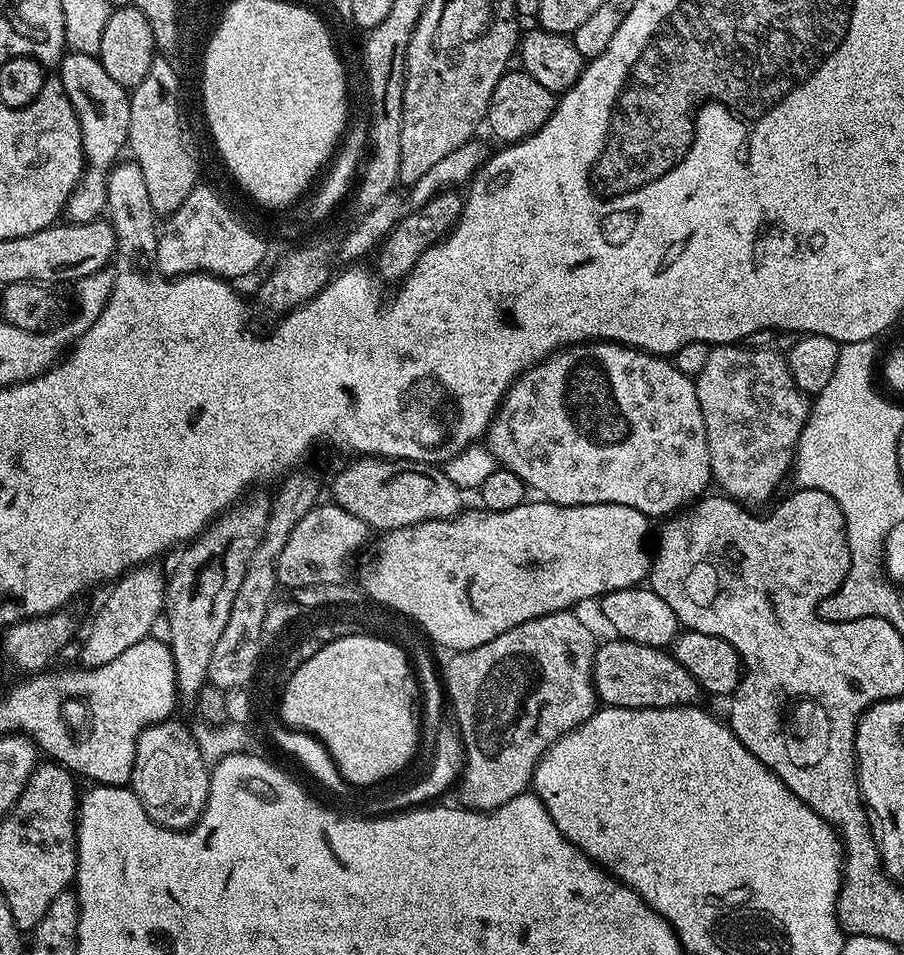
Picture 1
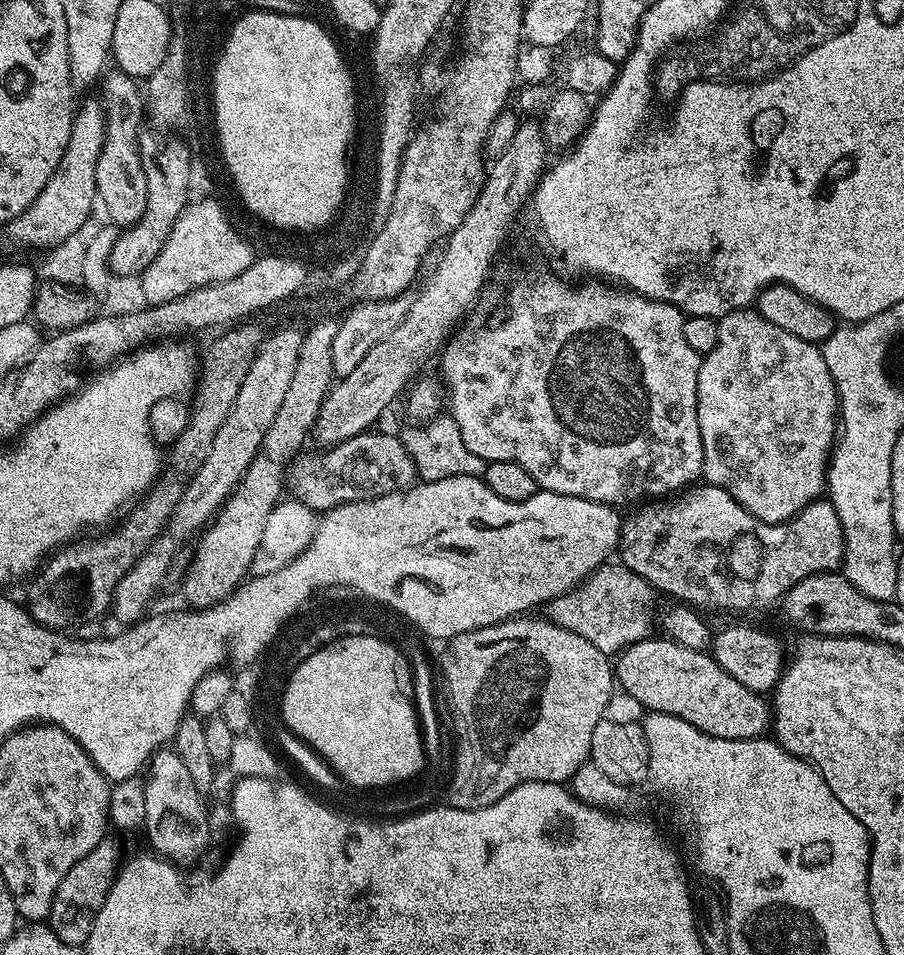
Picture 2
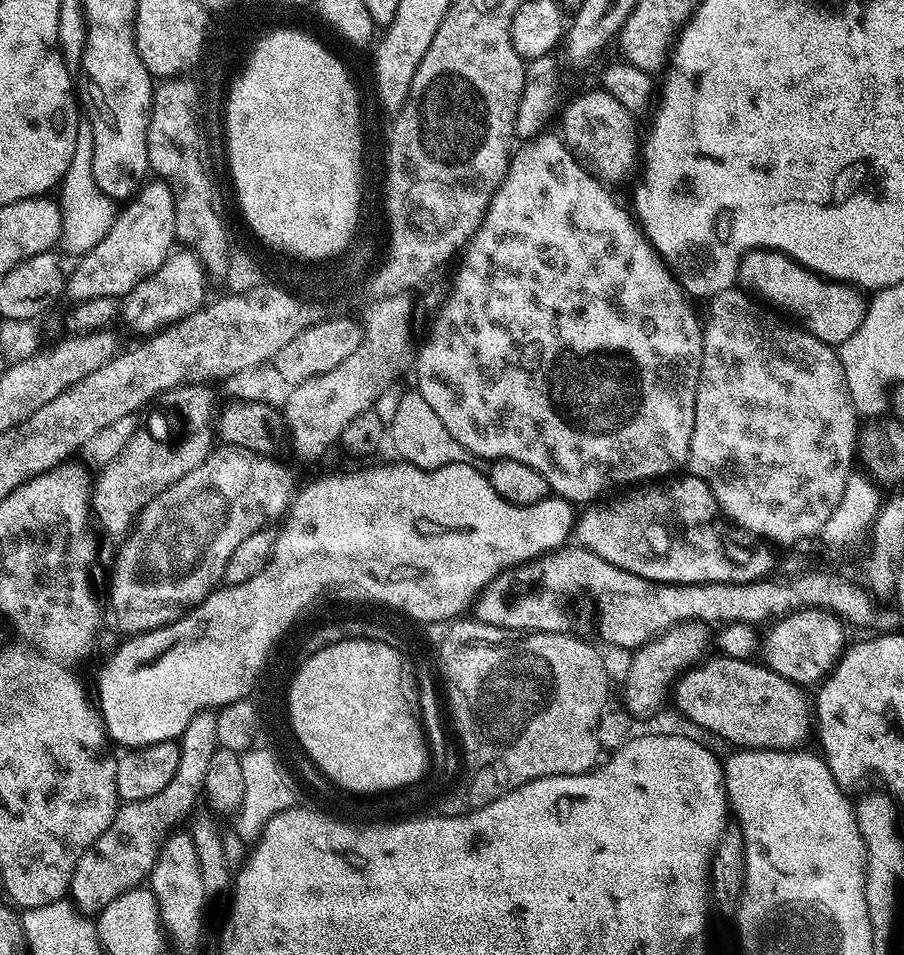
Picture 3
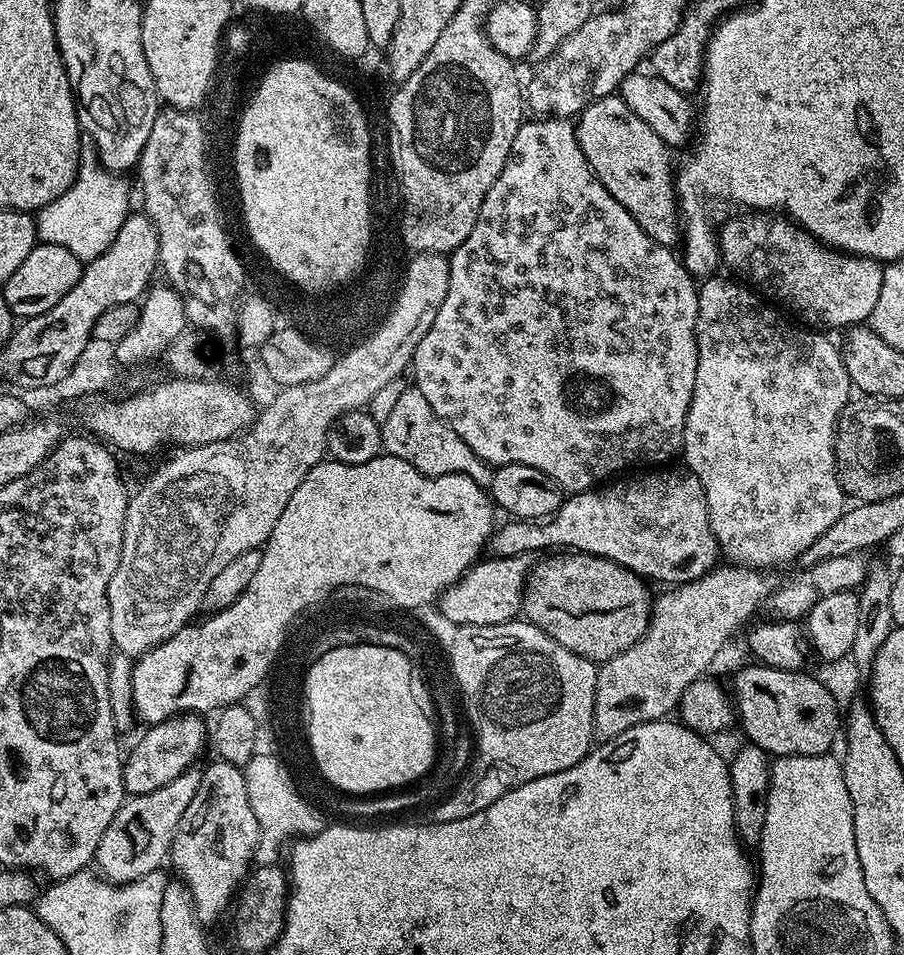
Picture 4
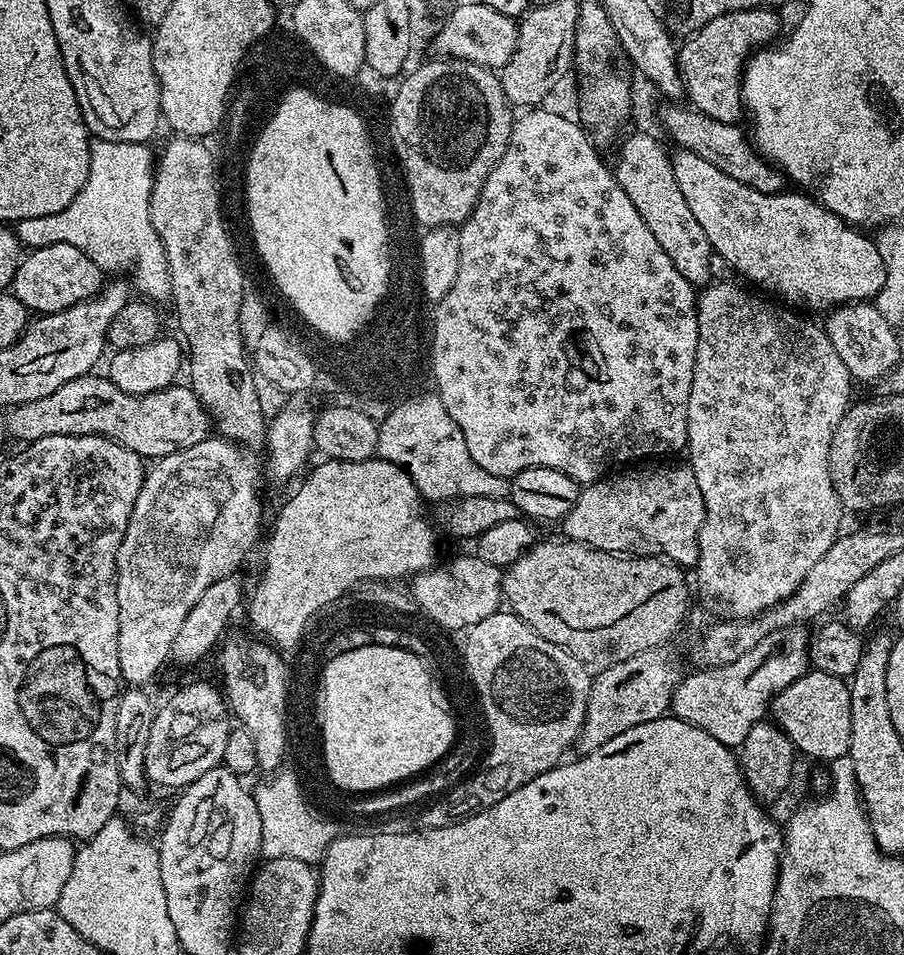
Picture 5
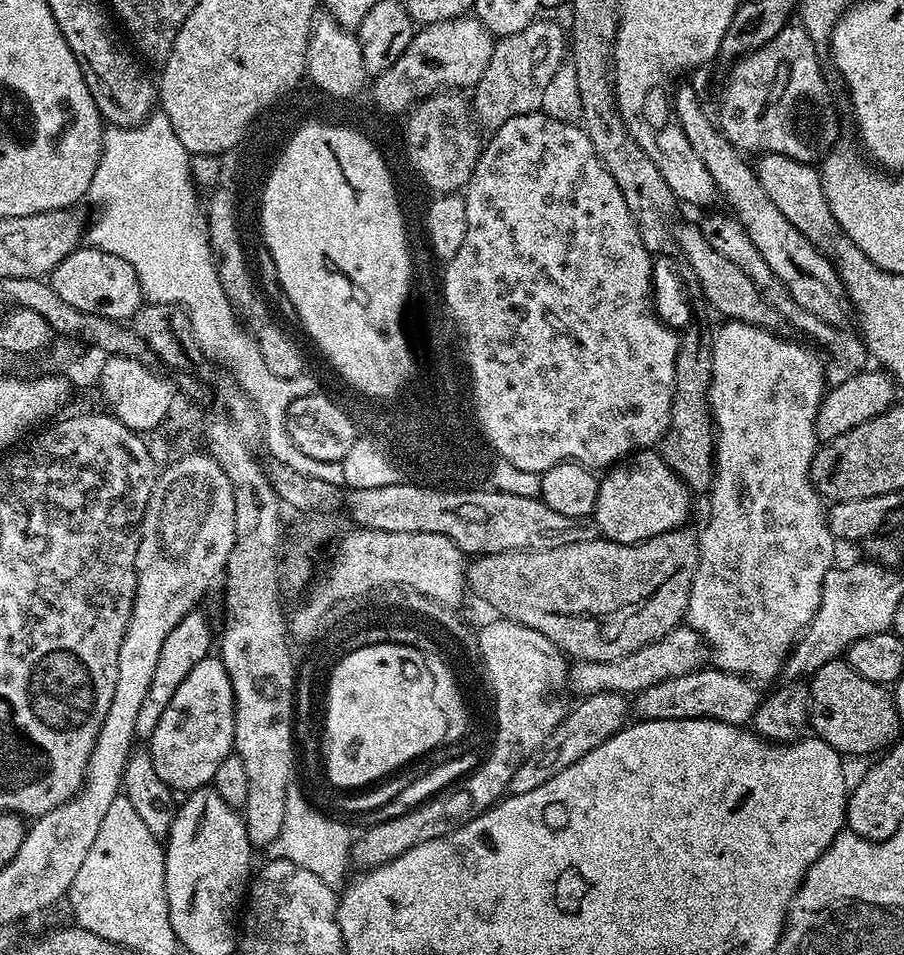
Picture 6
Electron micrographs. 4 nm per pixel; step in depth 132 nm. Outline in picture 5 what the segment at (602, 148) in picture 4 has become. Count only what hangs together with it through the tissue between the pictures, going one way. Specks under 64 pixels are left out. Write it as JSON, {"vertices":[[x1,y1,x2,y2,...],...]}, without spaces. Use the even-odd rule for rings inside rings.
{"vertices":[[631,132,618,144,620,153,616,156,616,164,614,163,618,186,626,190,626,198,634,202,634,210,642,214,642,222,650,226,650,234,654,234,658,246,666,250,678,274,682,274,682,278,686,278,686,282,690,282,693,288,703,289,713,279,711,264,714,261,706,230,698,226,698,218,694,218,686,198,682,198,682,190,674,178,671,155,667,151,664,153,663,146,650,133]]}

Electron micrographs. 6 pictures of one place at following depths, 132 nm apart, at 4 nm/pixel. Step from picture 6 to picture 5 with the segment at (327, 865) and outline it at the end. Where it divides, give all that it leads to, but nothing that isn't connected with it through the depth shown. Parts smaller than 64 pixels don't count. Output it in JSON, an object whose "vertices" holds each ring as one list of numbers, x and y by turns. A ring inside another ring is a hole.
{"vertices":[[280,776,270,781,261,779,254,788,258,818,262,818,262,846,260,854,264,860,274,858,298,858,298,862,306,862,313,866,323,861,326,850,336,841,338,829,328,816,323,816,312,805,309,798,302,798,297,791,292,776]]}

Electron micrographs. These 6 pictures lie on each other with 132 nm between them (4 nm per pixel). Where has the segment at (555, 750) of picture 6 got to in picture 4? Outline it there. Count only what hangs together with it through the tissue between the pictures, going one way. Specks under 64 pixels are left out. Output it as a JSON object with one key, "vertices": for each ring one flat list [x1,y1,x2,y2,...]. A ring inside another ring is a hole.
{"vertices":[[717,566,705,576,657,595,646,635,630,650,599,665,594,694,595,739,613,740,639,724,671,717,679,709,682,694,707,673,704,671,715,662,732,632,743,629,760,604,762,608,776,591,776,575,772,570]]}

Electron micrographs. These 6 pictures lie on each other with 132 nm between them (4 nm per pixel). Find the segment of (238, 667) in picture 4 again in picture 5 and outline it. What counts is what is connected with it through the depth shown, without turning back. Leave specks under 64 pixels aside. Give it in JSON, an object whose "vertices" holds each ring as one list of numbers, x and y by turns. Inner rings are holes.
{"vertices":[[373,458,371,460,362,461,342,461,325,459,322,463,305,478,300,484,300,489,285,502,280,508,280,513,276,516,276,529,272,532,272,537,268,540,268,553,264,556,264,573,260,576,260,581,256,584,256,589,251,589,250,600,252,596,252,605,246,609,246,615,249,618,251,627,258,633,265,632,267,639,271,641,276,648,281,644,292,644,292,639,296,636,303,636,302,626,309,621,309,612,315,608,320,608,320,604,324,604,326,600,332,600,332,596,336,596,336,592,340,592,340,588,348,588,348,584,352,584,352,580,356,580,356,576,365,576,371,581,400,582,405,578,411,578,417,572,425,572,428,568,433,567,437,563,436,557,436,536,432,533,432,528,428,525,428,520,424,517,425,501,420,495,420,491,414,486,414,482,404,469,399,468,397,464,391,464,389,460,381,460]]}

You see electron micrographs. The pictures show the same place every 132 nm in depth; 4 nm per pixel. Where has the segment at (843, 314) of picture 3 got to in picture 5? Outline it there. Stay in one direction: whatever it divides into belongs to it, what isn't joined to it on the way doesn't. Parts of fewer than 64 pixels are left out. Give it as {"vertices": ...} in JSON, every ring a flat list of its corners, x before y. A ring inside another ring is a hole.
{"vertices":[[676,150,671,153,671,158,674,178,682,190,682,198,686,198,694,218,698,218,698,226,706,230,713,253,719,259,721,256,734,271,741,272,749,280,749,285,757,284,752,286,773,292,768,293,773,297,781,296,776,298,791,302,797,309,813,308,821,313,842,304,871,301,884,289,886,266,882,262,882,254,878,254,875,239,871,235,863,236,860,233,863,231,835,216,815,198,800,190,759,192,738,182,738,178,730,178,730,174,722,174,718,166,710,166,706,158,693,152]]}

